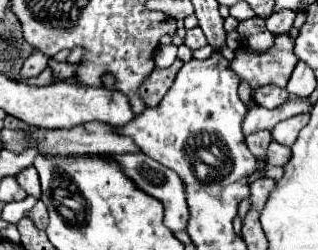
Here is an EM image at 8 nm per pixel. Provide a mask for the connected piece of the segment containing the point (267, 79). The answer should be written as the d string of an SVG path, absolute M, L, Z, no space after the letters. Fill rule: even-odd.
M283 34L275 38L275 46L269 54L253 54L251 50L245 50L245 46L237 48L231 68L255 90L257 86L267 84L285 88L295 64L297 56L293 54L293 42L287 34Z

